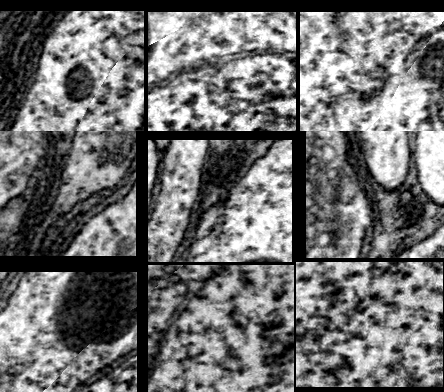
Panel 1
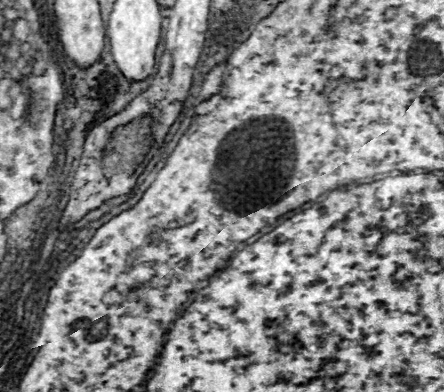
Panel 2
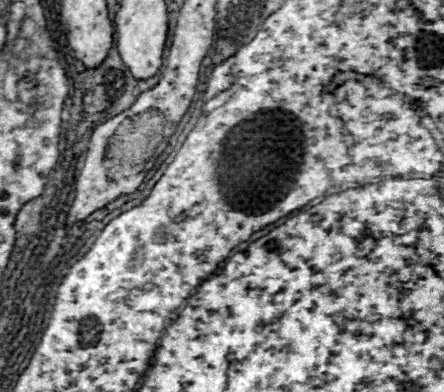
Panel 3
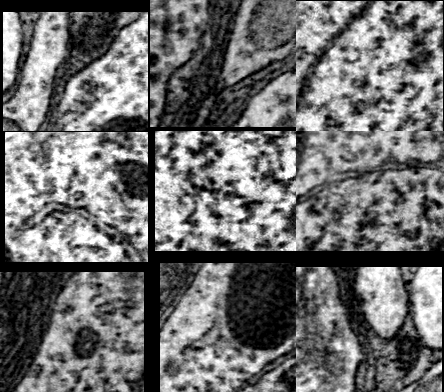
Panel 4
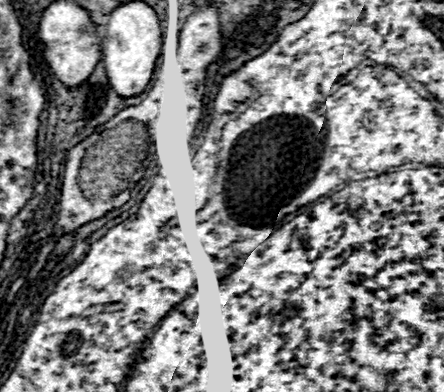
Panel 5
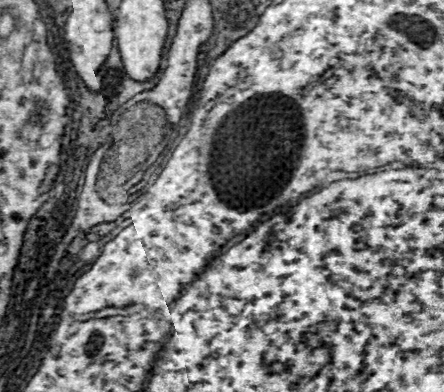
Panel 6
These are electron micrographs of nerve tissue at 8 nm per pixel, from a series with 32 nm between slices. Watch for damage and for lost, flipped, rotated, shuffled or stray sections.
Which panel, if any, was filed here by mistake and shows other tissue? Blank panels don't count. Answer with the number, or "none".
none

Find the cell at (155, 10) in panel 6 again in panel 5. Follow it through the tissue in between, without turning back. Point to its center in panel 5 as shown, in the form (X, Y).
(132, 46)

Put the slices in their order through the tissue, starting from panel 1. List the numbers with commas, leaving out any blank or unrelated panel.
1, 2, 3, 4, 5, 6

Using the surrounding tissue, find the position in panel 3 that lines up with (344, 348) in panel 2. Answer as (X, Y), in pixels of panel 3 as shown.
(337, 353)

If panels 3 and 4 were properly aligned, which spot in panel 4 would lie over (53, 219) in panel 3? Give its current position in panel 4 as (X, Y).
(203, 84)

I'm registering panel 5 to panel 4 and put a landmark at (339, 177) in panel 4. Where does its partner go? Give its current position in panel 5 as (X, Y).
(358, 178)

